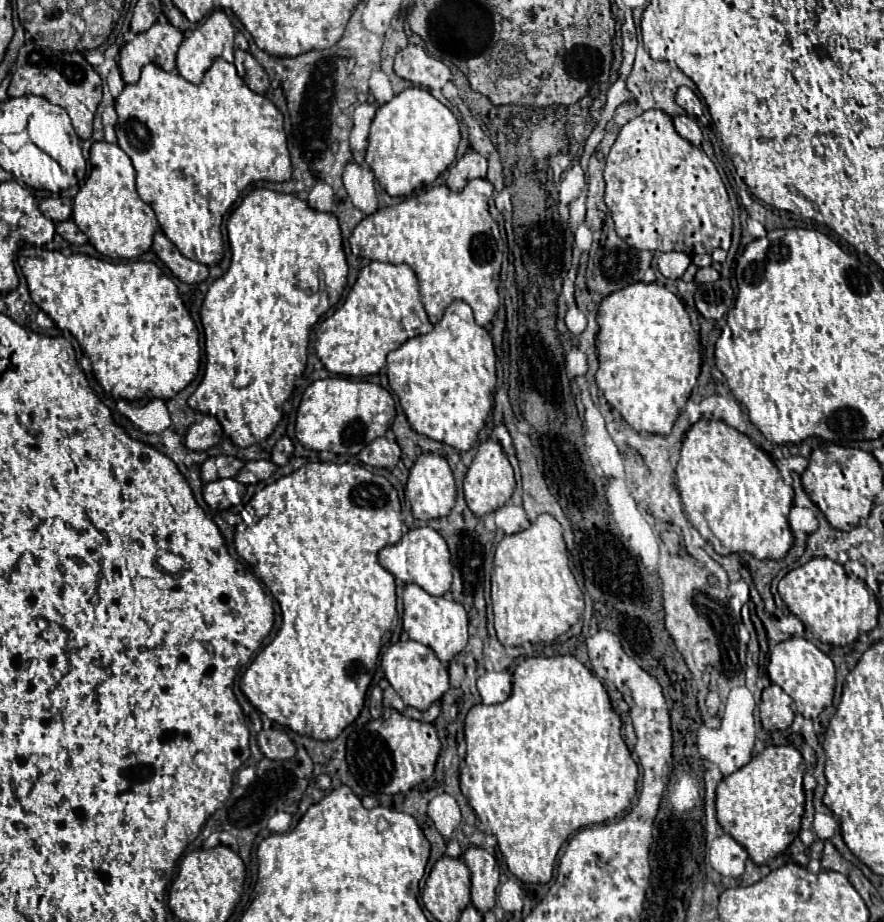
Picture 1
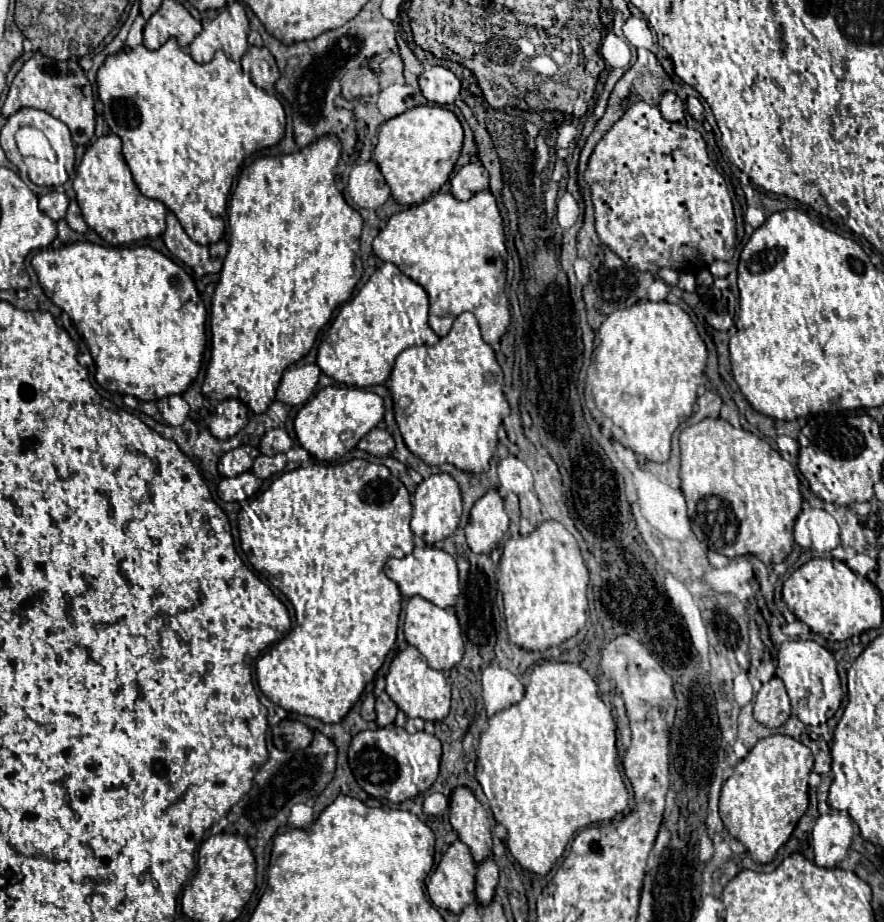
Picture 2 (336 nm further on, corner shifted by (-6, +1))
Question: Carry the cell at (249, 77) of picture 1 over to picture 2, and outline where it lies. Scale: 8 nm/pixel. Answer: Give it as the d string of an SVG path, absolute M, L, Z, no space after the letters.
M251 46L241 59L241 66L250 73L252 82L258 88L266 92L274 92L274 84L280 78L280 72L274 56L265 47Z

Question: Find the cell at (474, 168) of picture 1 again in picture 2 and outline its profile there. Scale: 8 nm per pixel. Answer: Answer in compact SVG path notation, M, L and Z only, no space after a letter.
M466 164L452 176L450 192L454 194L454 198L466 202L476 192L488 190L488 180L490 180L490 174L482 164Z

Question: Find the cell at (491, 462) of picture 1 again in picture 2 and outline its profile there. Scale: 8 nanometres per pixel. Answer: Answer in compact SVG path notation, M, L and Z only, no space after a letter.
M496 490L484 494L470 512L470 524L466 524L466 544L476 554L490 554L508 530L508 516L504 502Z

